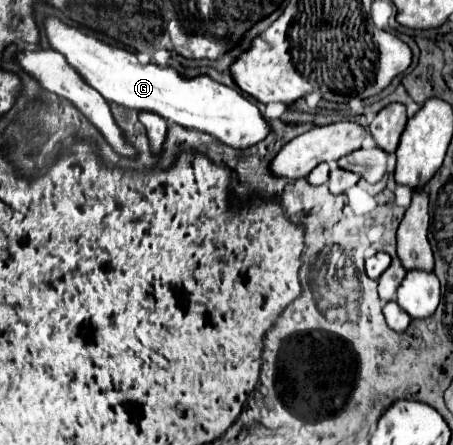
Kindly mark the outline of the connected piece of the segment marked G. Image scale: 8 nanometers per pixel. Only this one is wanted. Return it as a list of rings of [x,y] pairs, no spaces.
[[[56,17],[46,19],[46,35],[52,49],[62,53],[66,61],[84,77],[84,81],[92,85],[108,103],[136,111],[158,113],[166,121],[204,131],[238,151],[260,143],[270,131],[268,121],[262,119],[258,107],[252,101],[244,99],[236,89],[212,81],[208,75],[186,79],[170,67],[140,63],[136,59],[136,53],[108,45],[94,35],[64,25]]]

